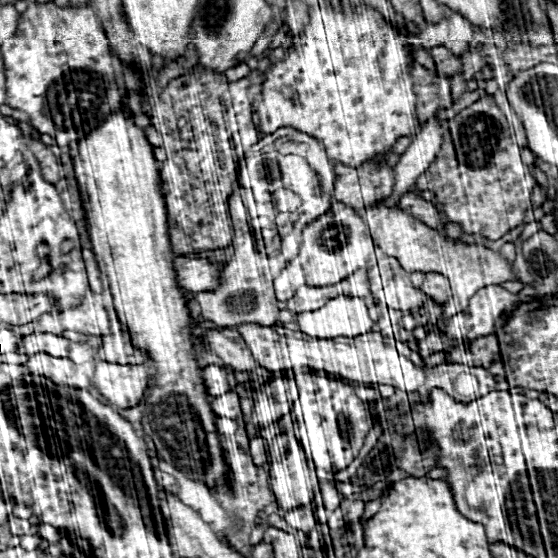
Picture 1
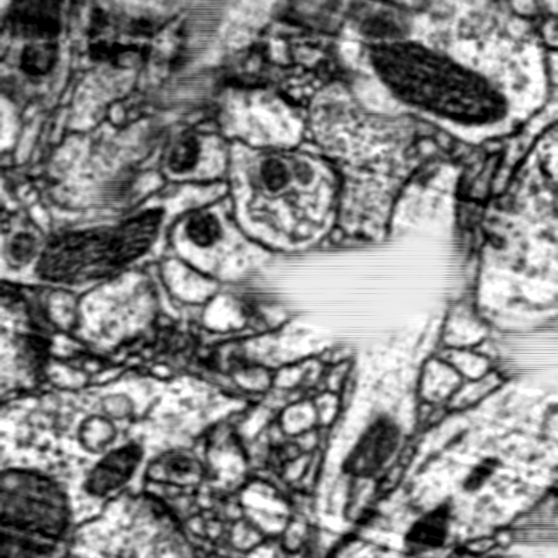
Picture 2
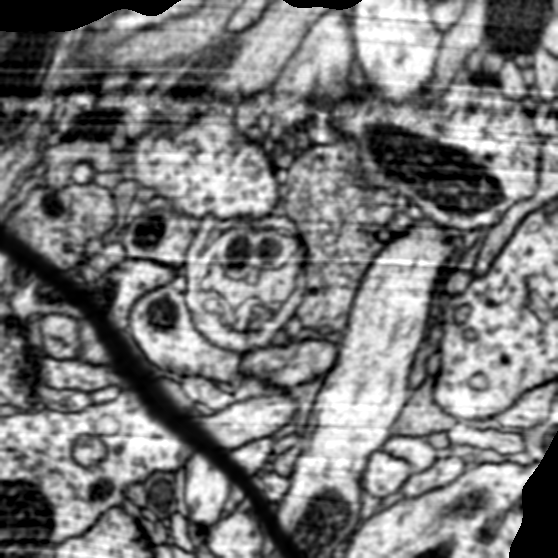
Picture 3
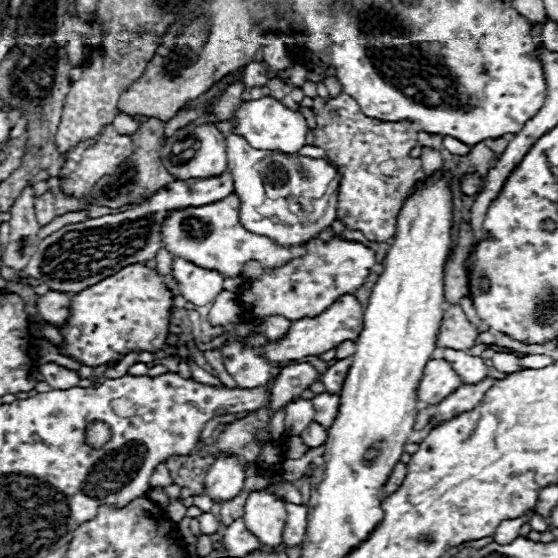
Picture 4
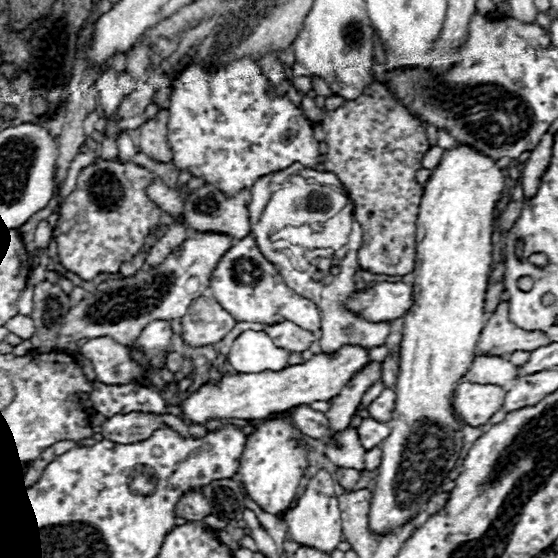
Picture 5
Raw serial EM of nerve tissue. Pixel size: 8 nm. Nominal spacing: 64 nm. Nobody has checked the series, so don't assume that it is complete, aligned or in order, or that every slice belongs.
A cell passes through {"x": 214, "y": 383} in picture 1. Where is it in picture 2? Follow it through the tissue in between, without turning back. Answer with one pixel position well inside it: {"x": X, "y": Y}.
{"x": 334, "y": 379}

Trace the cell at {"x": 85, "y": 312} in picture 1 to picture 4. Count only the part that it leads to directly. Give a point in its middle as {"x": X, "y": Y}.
{"x": 456, "y": 333}

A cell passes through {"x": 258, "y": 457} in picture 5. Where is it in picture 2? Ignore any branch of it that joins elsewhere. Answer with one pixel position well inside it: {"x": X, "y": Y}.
{"x": 227, "y": 467}

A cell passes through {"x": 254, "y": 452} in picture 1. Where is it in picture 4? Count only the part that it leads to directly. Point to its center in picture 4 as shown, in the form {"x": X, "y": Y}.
{"x": 316, "y": 435}

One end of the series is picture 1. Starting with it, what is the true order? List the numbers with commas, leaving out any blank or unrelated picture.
1, 5, 3, 2, 4

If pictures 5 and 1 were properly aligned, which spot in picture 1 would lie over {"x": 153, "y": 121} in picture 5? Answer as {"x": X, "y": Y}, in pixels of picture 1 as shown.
{"x": 420, "y": 76}

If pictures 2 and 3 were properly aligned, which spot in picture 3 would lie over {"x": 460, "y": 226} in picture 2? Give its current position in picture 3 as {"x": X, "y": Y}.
{"x": 428, "y": 314}

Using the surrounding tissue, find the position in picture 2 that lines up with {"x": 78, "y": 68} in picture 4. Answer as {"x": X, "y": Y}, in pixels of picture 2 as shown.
{"x": 78, "y": 68}

